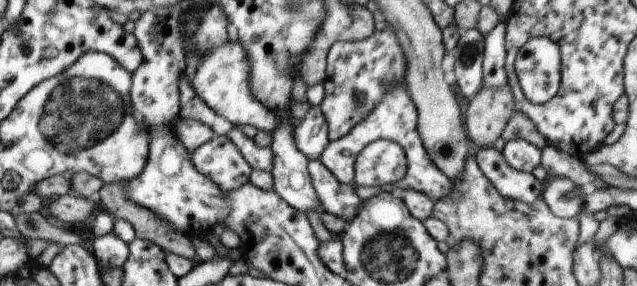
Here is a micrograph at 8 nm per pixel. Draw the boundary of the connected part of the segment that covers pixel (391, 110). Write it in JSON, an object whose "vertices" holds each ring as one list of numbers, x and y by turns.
{"vertices":[[392,87,392,91,388,91,388,95,384,95,382,103,376,105,376,109,372,109,372,113,358,125,354,125,350,129,350,133,346,133,342,139,334,141,334,143,328,143,320,155,320,163,342,183,342,185,350,185,354,187,354,191,358,193,358,197,364,201,368,201,370,197,376,197,380,195,380,191,384,191,384,187,356,187,354,185,354,163,356,163,356,155,368,145,368,143,374,143,374,141,380,141,380,139,386,139,386,141,394,141,398,143,404,151,406,151,406,163,408,163,408,169,406,169,406,185,412,187,414,191,420,191,424,195,428,195,430,199,438,201,438,199,444,199,448,195,448,179,446,175,442,175,442,171,430,161,422,141,420,141,420,135,418,135,418,111,416,111,416,105,412,103,406,87]]}

